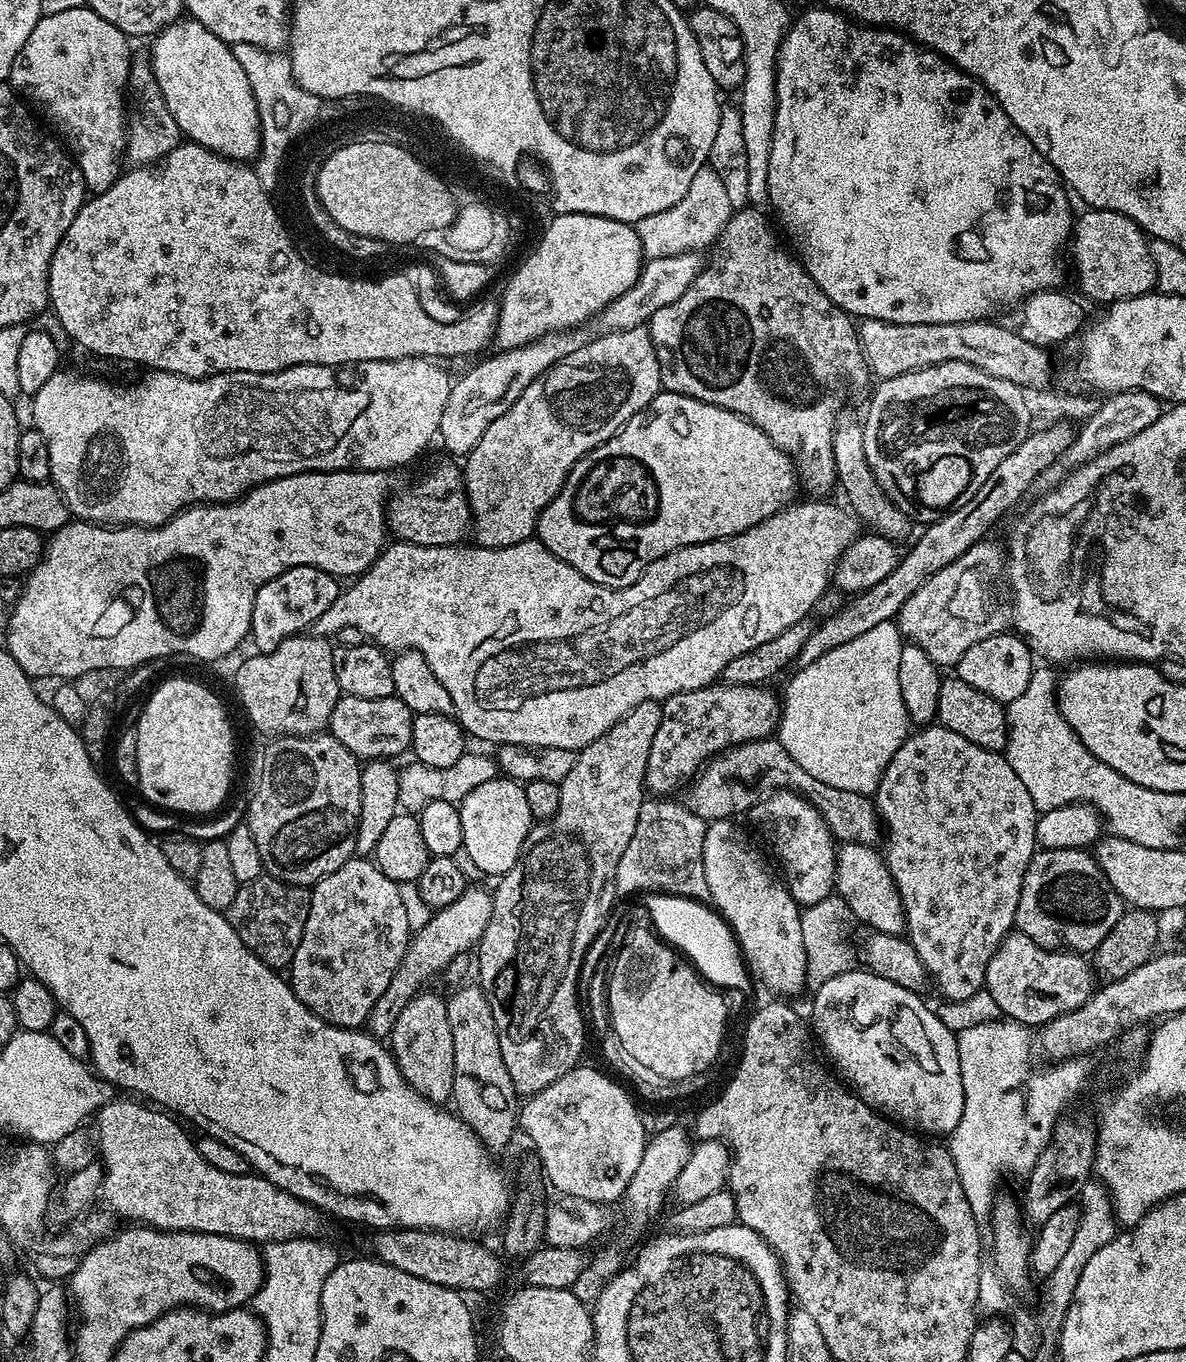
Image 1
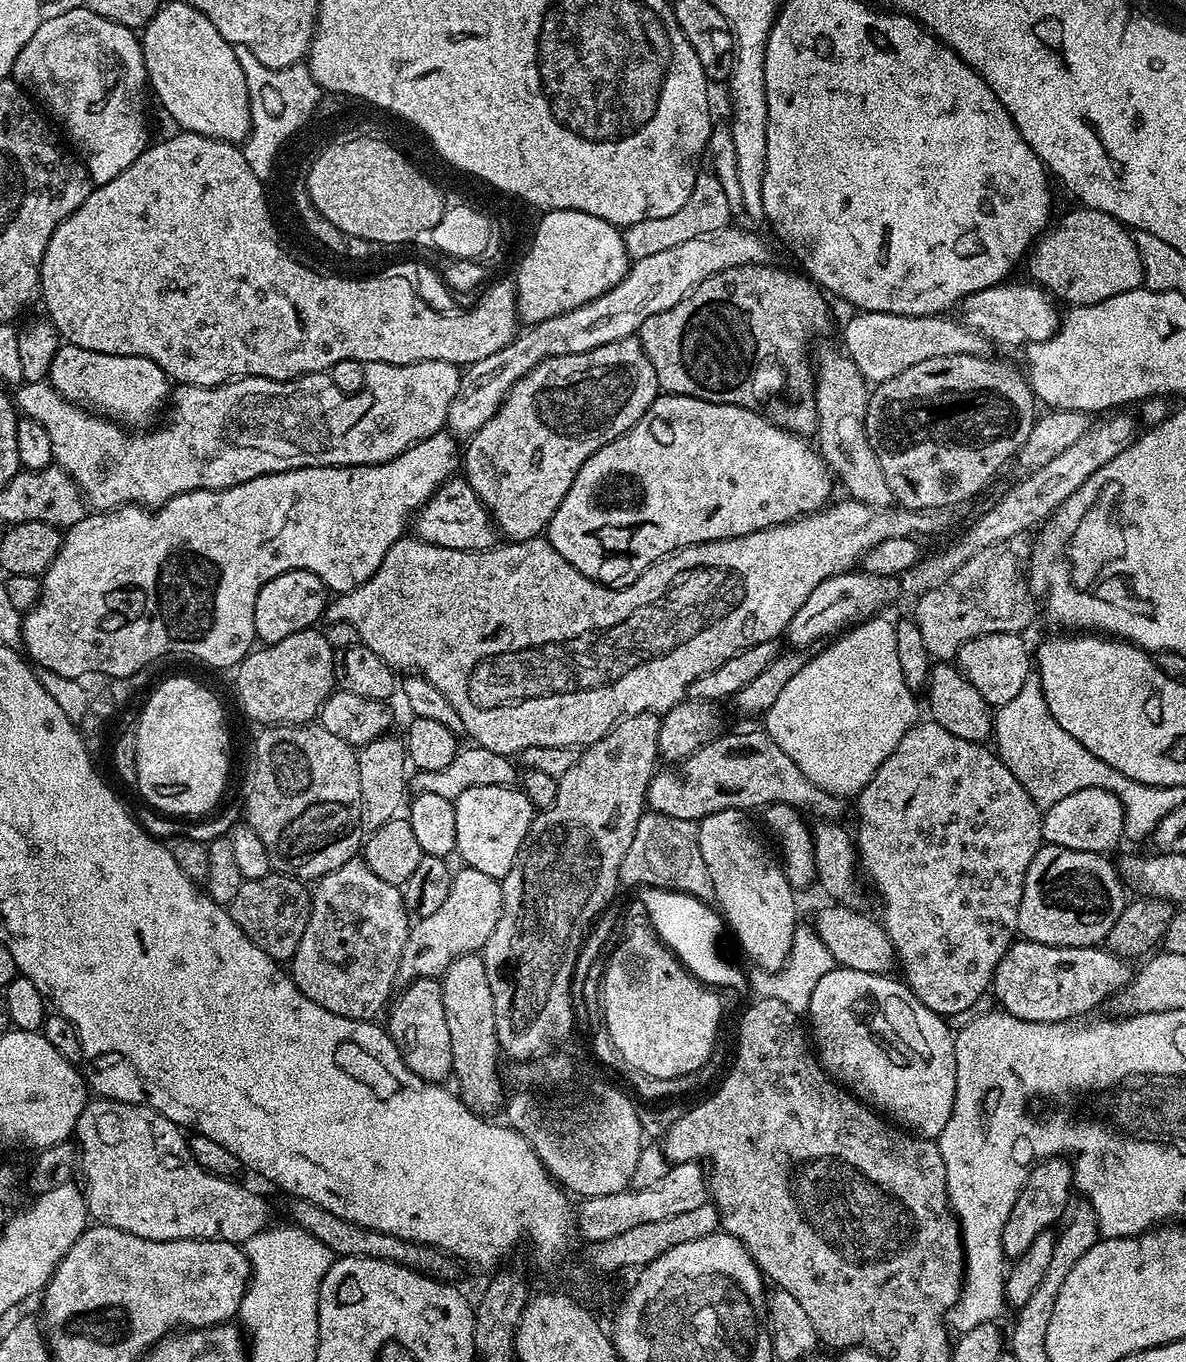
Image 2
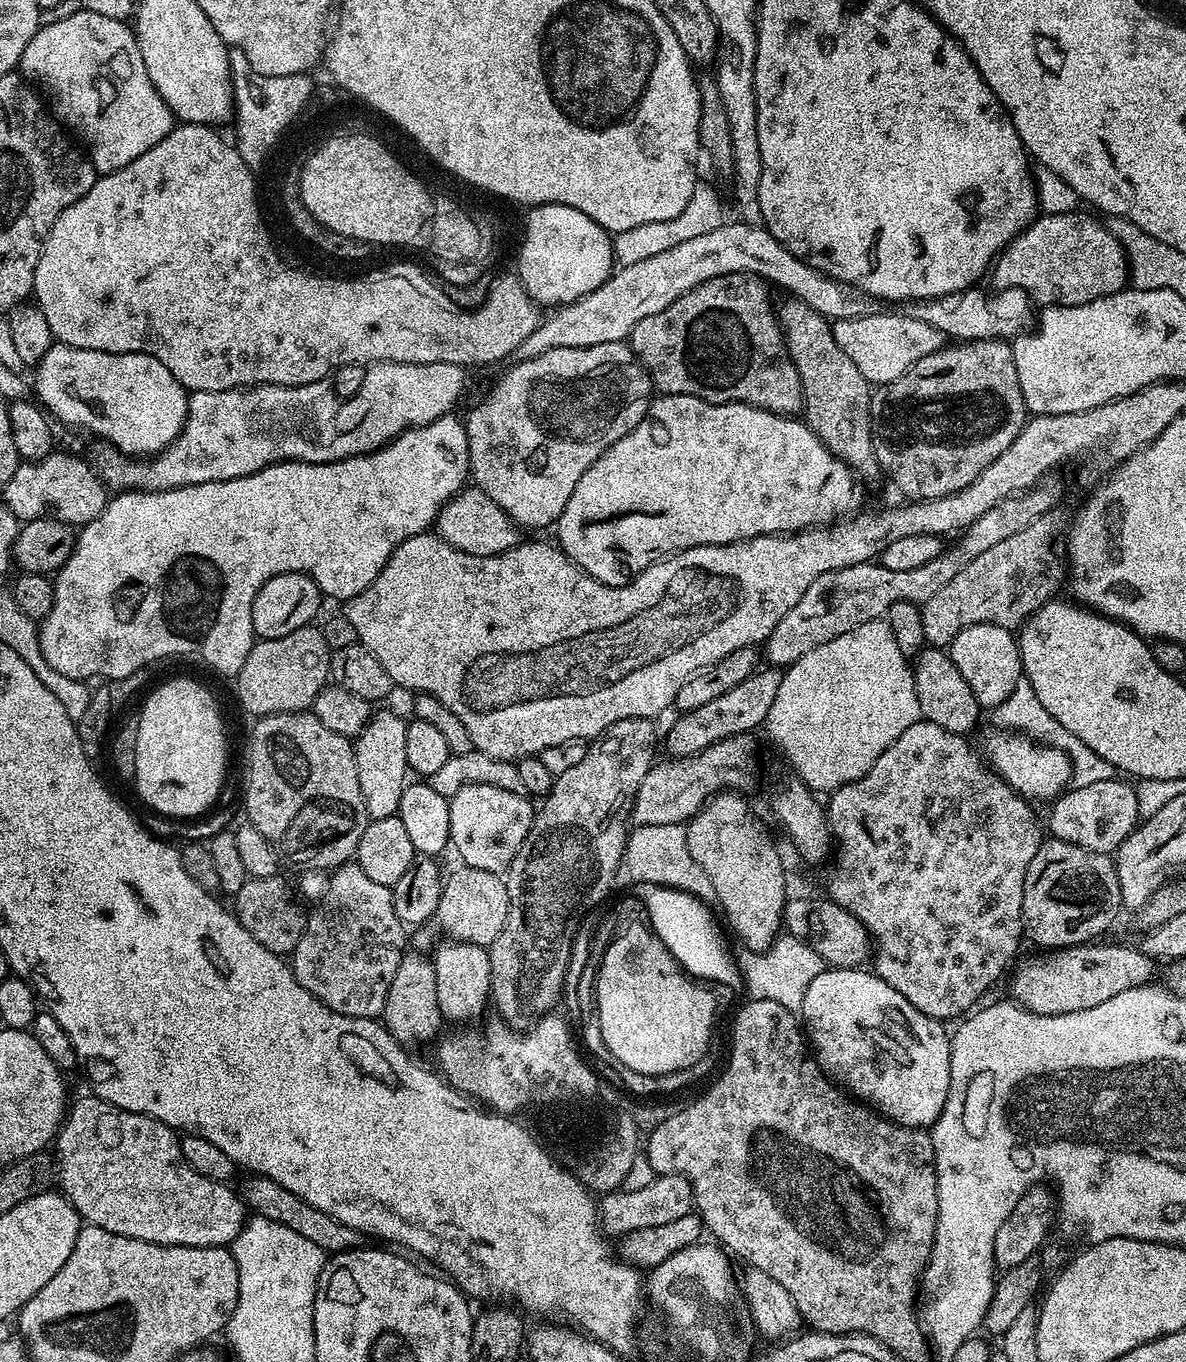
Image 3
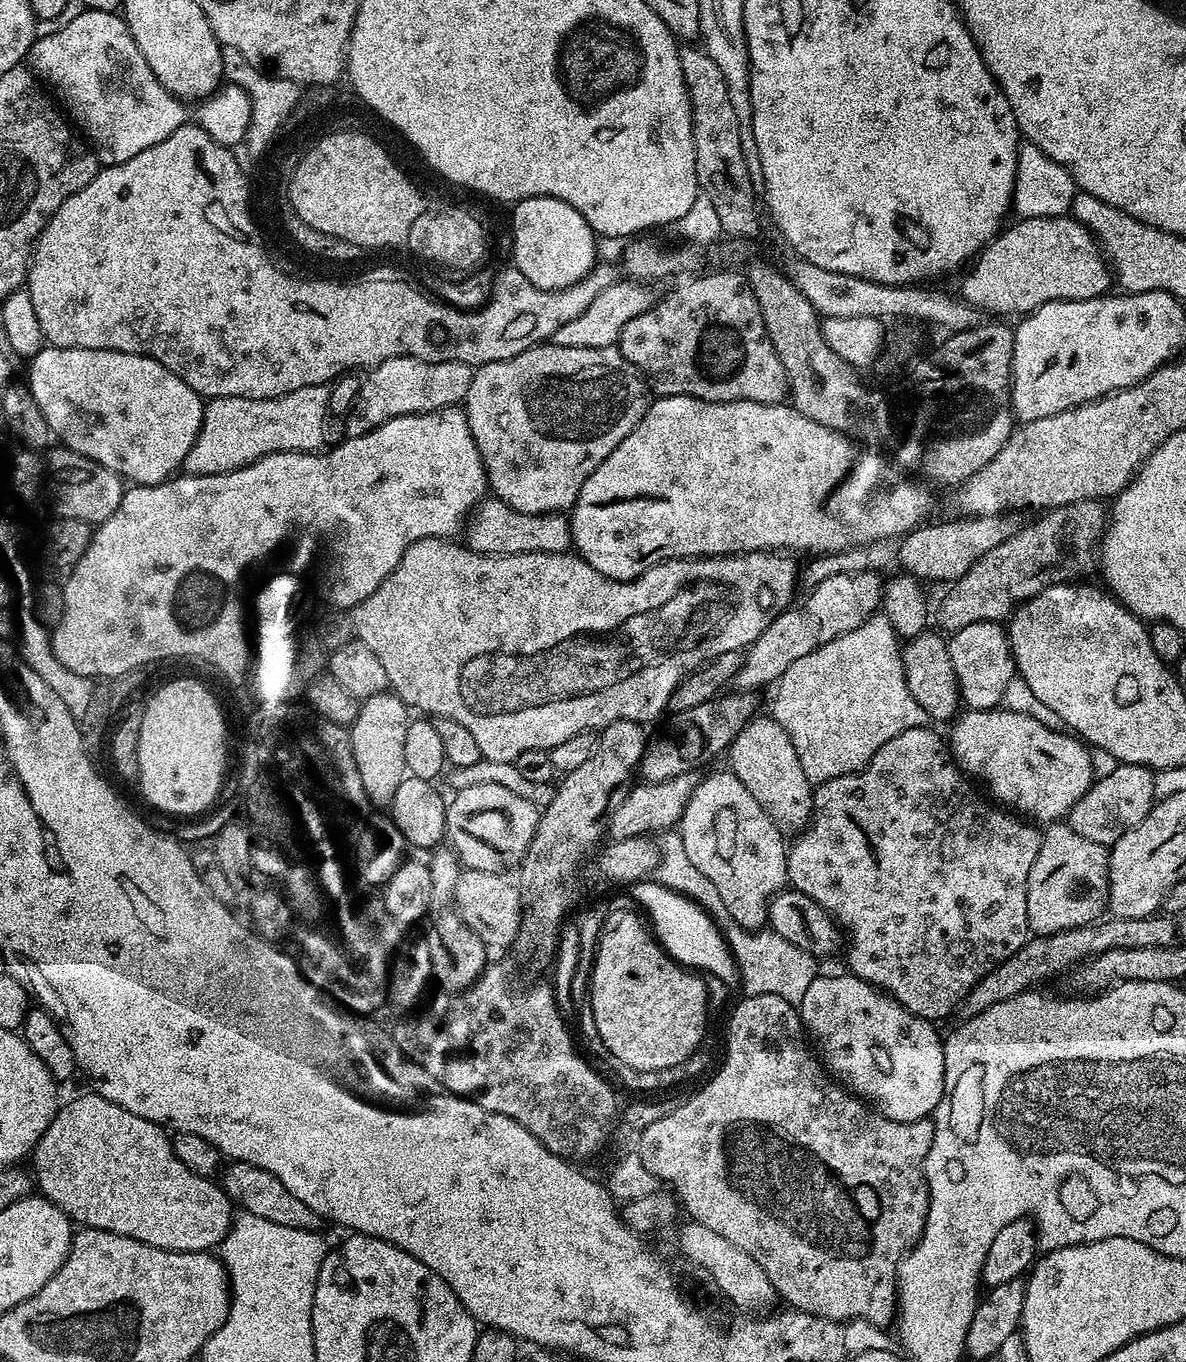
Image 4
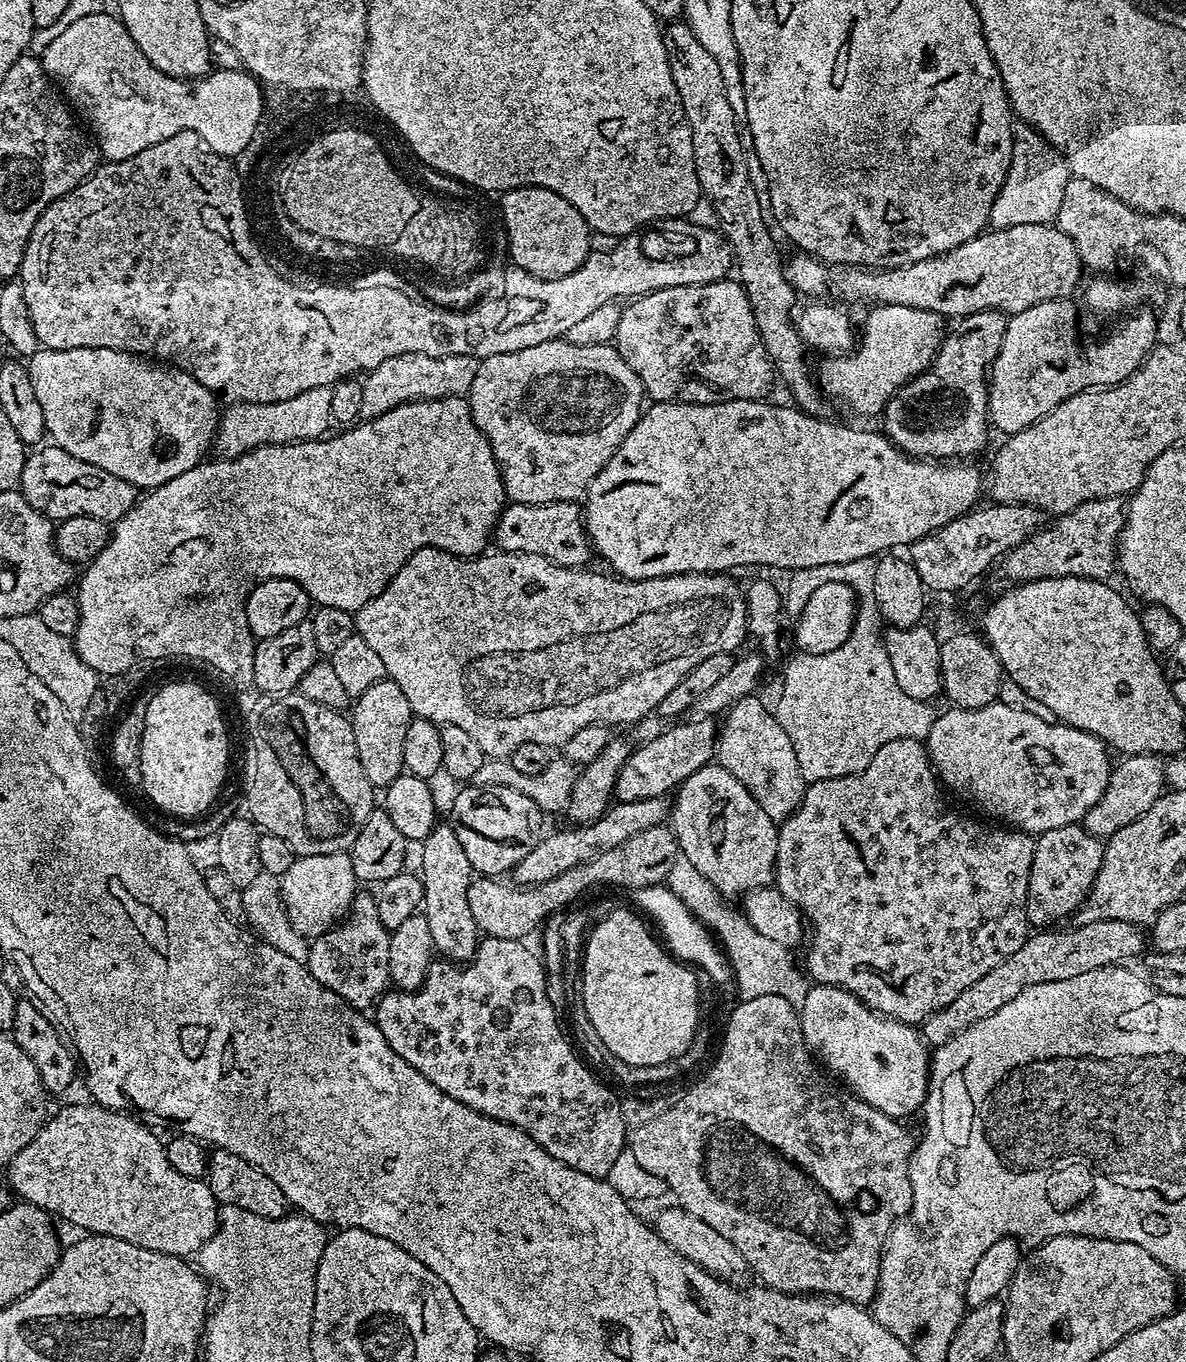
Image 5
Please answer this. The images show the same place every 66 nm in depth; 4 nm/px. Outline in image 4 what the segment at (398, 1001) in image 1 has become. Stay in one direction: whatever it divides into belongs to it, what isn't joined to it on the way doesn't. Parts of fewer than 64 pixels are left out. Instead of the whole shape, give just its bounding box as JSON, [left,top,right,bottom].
[455,869,523,949]

